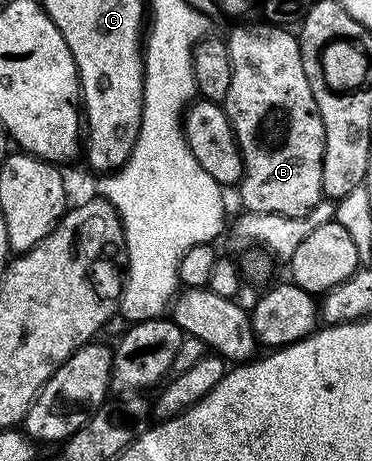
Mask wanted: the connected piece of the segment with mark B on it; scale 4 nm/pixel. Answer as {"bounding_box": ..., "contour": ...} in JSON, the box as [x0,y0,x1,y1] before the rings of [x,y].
{"bounding_box":[224,21,324,218],"contour":[[[265,21],[250,23],[247,27],[234,27],[230,36],[225,36],[224,42],[230,60],[232,61],[232,85],[228,85],[228,93],[224,100],[224,110],[230,128],[234,130],[234,140],[238,143],[238,152],[242,154],[242,178],[237,184],[236,190],[242,198],[242,203],[247,212],[256,214],[280,214],[284,217],[302,218],[313,209],[318,202],[324,199],[322,194],[322,162],[324,161],[324,121],[320,121],[320,113],[316,109],[316,101],[312,97],[312,89],[308,77],[304,73],[304,61],[302,51],[298,47],[298,35],[293,30],[282,25],[271,25]]]}

